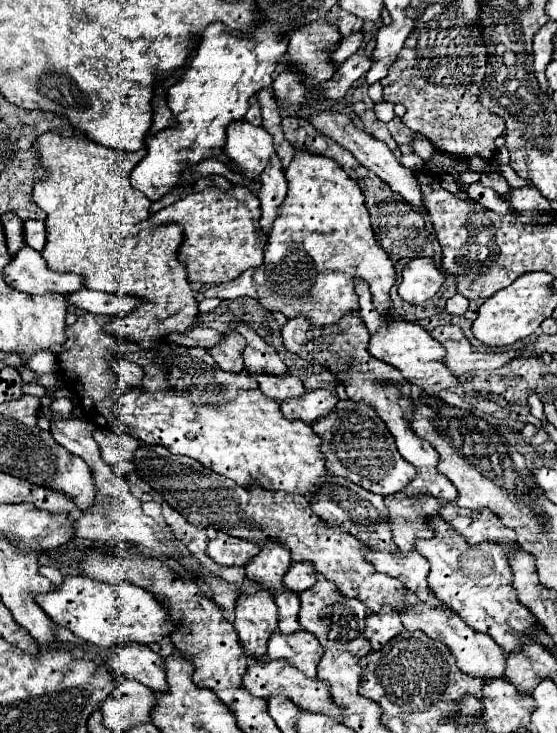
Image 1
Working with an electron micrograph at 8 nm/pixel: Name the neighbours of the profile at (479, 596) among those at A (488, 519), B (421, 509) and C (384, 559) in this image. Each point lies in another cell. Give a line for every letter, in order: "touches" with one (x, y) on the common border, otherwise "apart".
A: touches (463, 535)
B: touches (430, 529)
C: touches (427, 575)

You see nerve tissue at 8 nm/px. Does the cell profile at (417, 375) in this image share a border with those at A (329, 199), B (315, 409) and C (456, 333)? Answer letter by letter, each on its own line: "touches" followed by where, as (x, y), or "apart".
A: touches (370, 293)
B: apart
C: touches (445, 354)

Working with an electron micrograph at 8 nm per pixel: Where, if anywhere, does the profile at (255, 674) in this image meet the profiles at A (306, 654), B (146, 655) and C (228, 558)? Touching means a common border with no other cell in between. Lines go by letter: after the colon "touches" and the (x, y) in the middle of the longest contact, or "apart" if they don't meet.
A: touches (292, 665)
B: apart
C: apart

